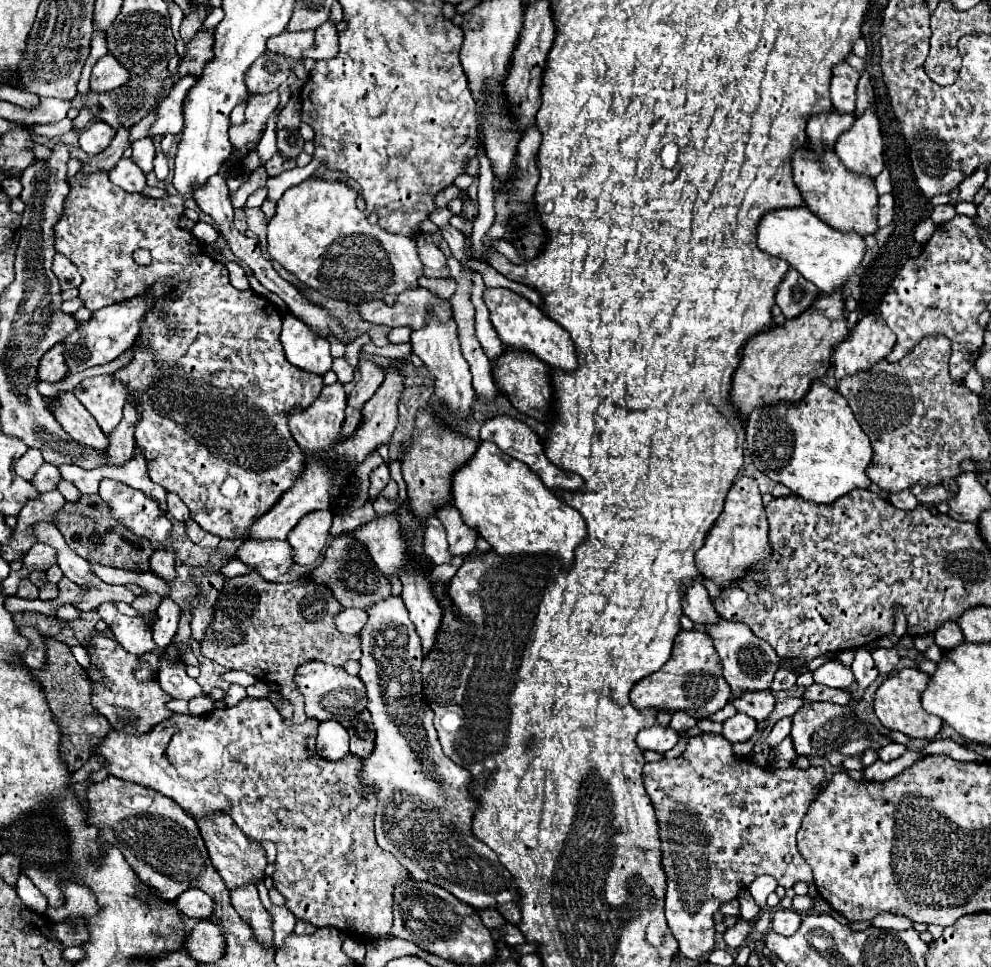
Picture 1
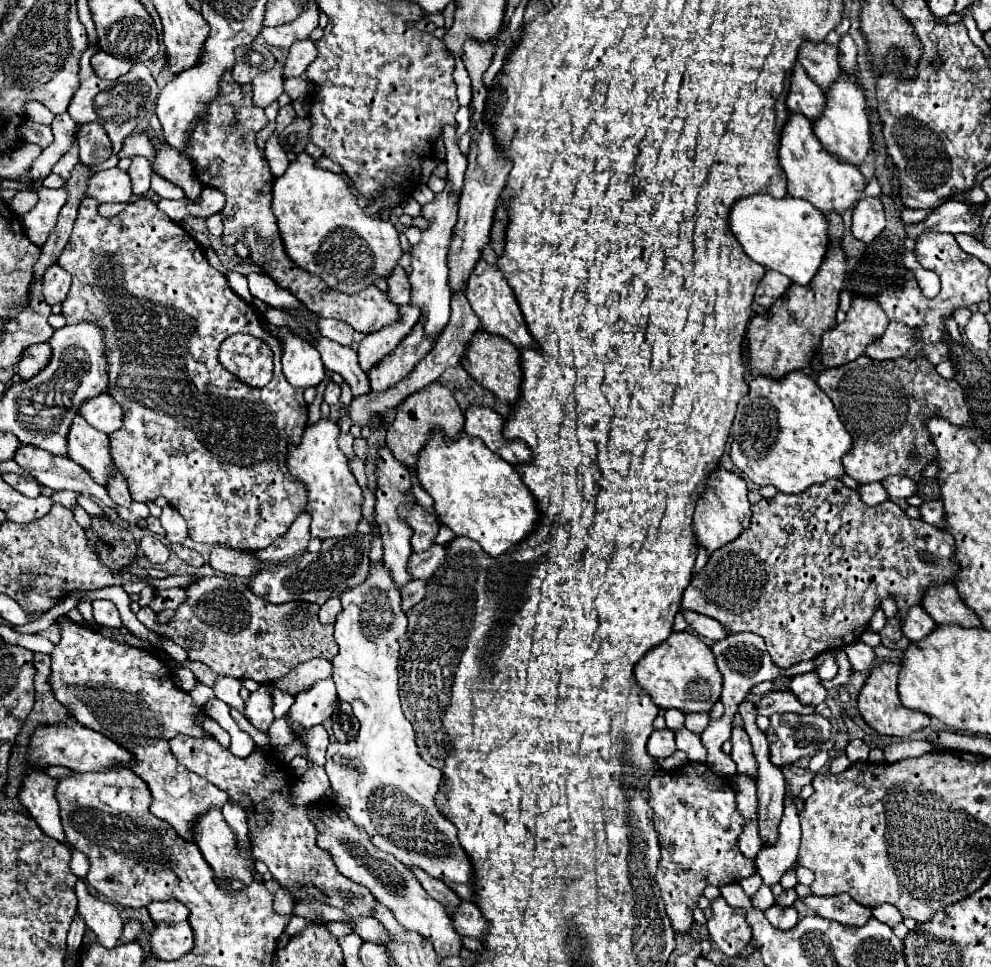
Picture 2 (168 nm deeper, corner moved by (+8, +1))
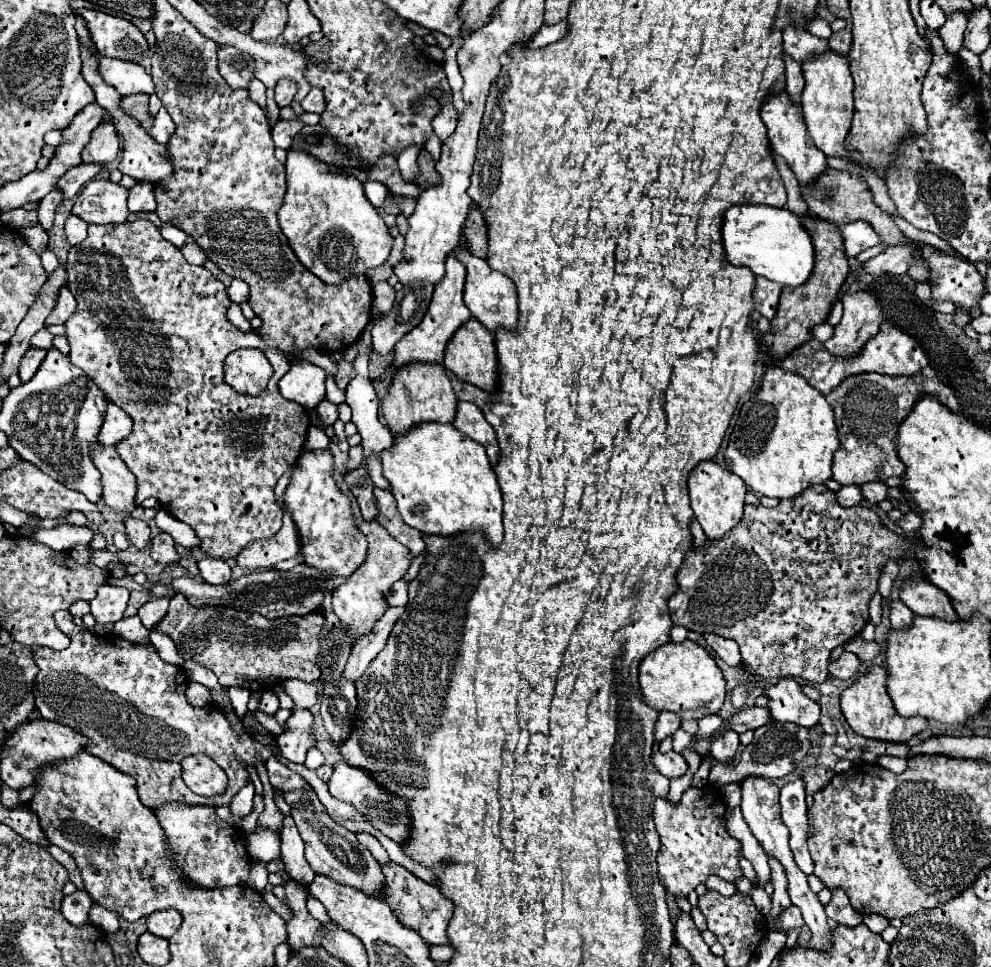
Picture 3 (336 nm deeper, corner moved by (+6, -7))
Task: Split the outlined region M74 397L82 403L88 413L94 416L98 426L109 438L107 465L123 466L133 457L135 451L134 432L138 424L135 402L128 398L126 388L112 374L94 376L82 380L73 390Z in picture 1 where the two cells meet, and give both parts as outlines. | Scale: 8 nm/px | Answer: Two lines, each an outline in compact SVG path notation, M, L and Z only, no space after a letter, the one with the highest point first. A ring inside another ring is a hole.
M112 374L99 375L82 380L74 388L73 393L74 397L82 403L87 412L94 416L104 434L110 434L118 426L118 423L122 421L123 408L129 398L122 382L119 382Z
M129 399L123 408L122 421L110 434L107 434L107 438L109 438L107 465L127 465L127 462L133 457L135 451L134 432L138 420L135 402Z

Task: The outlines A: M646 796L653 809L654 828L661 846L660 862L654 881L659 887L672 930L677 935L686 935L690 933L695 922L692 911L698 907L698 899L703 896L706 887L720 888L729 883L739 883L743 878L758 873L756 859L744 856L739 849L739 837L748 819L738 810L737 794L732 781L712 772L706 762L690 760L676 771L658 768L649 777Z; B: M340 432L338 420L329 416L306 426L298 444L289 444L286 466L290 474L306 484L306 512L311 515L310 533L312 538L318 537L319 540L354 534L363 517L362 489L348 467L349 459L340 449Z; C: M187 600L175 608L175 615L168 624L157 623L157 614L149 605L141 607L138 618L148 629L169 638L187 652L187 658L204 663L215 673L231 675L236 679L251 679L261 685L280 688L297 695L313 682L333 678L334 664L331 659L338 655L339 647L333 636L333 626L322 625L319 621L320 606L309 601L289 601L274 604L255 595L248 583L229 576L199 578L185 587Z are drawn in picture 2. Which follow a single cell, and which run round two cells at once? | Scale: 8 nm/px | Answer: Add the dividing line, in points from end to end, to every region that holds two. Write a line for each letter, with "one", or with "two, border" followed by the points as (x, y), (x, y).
A: one
B: one
C: two, border (330, 660), (328, 658), (316, 657), (304, 661), (284, 678), (271, 684)

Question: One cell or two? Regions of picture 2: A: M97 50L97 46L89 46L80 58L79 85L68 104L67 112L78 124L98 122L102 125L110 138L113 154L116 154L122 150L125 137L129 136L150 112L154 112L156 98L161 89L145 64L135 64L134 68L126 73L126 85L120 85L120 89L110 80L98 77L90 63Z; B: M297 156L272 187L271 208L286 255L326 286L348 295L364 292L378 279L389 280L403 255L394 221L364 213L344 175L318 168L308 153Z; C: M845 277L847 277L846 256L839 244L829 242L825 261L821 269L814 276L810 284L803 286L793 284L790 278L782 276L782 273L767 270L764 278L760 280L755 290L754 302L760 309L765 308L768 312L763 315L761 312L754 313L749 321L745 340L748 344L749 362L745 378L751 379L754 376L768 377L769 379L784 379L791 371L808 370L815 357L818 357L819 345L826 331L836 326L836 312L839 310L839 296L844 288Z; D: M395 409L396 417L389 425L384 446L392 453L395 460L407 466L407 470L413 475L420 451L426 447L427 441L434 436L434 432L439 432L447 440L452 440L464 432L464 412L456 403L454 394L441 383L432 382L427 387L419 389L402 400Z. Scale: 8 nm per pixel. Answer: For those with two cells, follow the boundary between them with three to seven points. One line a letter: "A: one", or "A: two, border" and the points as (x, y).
A: one
B: one
C: two, border (793, 284), (781, 297), (767, 309)
D: one

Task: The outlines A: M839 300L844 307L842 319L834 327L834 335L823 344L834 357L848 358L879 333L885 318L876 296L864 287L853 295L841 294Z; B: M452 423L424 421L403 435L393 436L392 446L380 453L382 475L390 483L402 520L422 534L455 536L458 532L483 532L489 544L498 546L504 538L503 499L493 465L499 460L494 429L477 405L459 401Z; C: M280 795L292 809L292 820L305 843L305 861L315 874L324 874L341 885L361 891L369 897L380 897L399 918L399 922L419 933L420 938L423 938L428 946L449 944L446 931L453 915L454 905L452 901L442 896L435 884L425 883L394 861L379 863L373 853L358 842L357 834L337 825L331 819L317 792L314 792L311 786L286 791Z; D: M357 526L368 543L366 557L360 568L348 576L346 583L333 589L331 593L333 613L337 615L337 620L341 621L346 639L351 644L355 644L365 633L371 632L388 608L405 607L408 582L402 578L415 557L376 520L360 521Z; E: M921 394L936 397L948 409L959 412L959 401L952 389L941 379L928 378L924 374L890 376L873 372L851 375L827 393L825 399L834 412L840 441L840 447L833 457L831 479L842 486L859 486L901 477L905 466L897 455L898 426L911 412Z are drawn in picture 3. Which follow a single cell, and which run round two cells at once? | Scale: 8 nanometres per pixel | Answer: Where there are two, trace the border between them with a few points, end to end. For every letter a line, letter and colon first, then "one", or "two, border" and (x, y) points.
A: one
B: two, border (451, 424), (483, 446), (488, 461), (492, 466)
C: two, border (379, 863), (383, 875), (380, 896)
D: two, border (401, 578), (384, 596), (389, 607)
E: one

